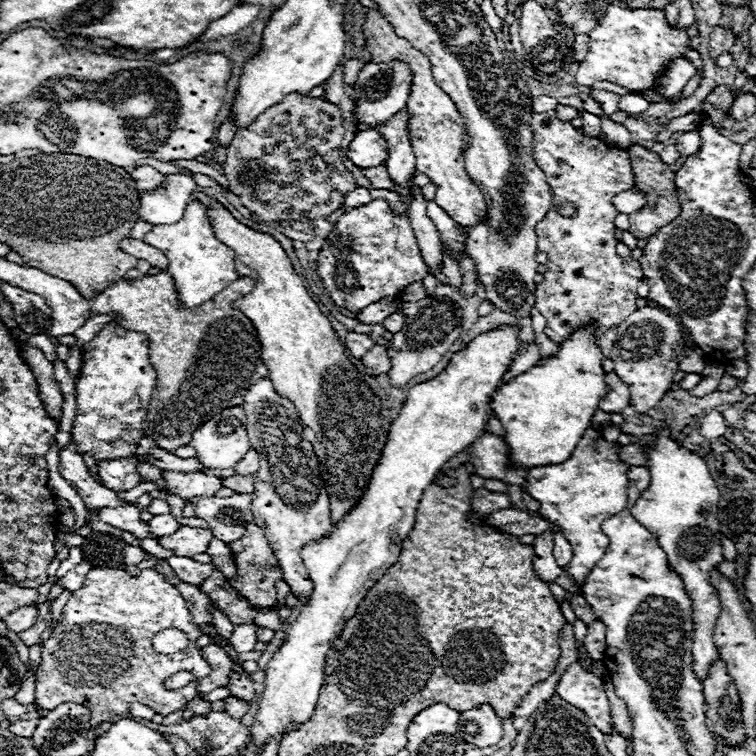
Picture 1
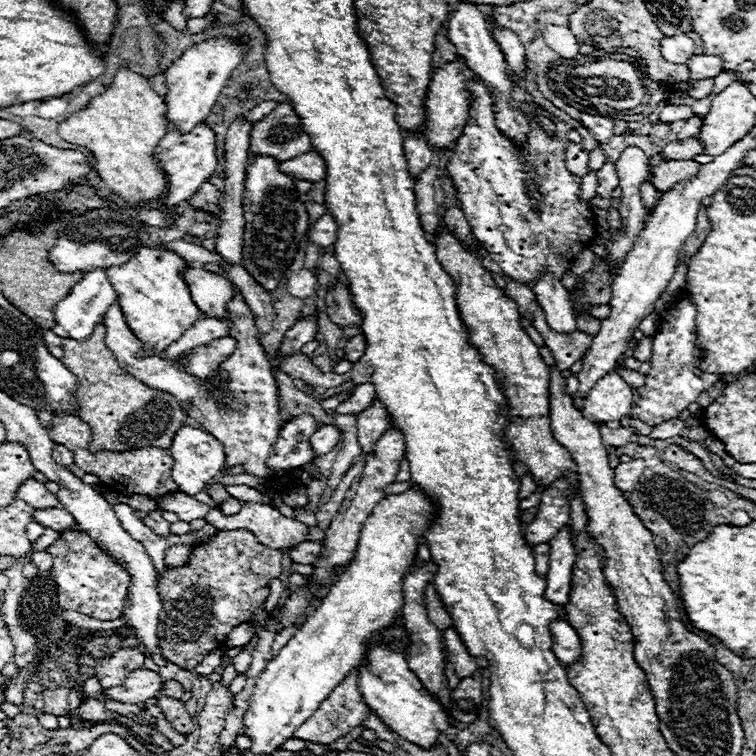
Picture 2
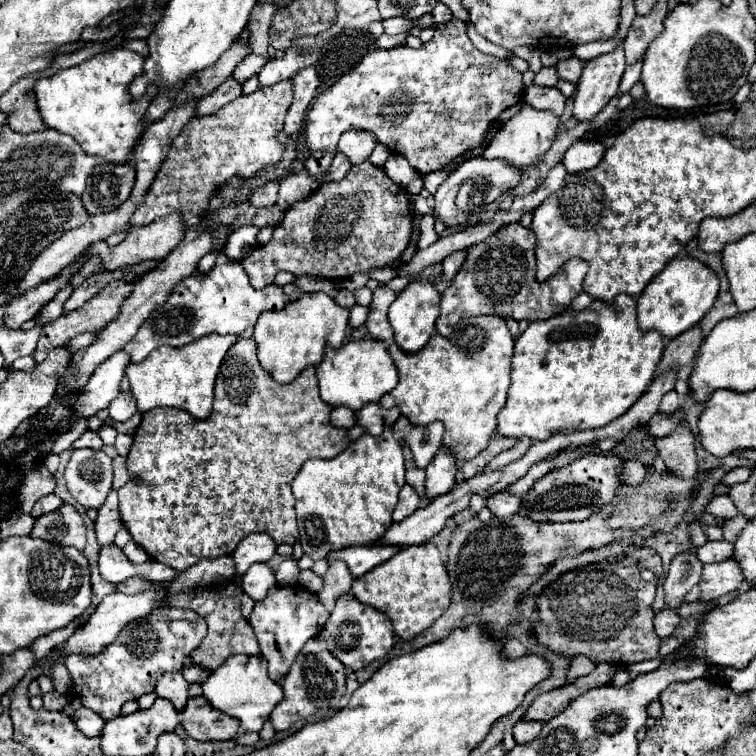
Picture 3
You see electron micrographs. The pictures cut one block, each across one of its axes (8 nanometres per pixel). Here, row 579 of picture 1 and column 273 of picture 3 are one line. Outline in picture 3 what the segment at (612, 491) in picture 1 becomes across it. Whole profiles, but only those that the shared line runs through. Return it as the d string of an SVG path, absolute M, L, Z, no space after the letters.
M252 564L242 578L242 590L256 602L264 600L264 596L274 584L276 584L276 576L268 564Z

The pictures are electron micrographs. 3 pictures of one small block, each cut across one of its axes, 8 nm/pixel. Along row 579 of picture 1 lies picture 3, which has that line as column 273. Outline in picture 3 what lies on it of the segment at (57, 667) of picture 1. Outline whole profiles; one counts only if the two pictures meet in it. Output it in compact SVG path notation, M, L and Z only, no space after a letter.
M284 80L272 88L258 88L248 96L238 96L212 116L190 118L172 142L172 148L160 172L156 174L144 204L136 208L132 226L150 224L152 220L158 220L176 210L200 216L208 208L208 196L216 192L228 178L250 178L256 172L276 164L284 150L284 146L276 140L276 132L282 130L290 104L292 82Z

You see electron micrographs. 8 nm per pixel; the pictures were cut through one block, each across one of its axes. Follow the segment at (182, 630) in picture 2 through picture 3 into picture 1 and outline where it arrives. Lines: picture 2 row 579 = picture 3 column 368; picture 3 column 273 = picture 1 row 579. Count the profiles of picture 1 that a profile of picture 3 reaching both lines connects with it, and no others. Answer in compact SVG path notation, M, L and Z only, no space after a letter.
M254 522L246 524L246 532L240 540L228 544L232 550L232 558L236 562L238 568L238 578L232 580L232 588L244 596L254 608L270 608L276 606L276 582L284 578L282 568L278 566L276 556L272 554L272 548L268 544L268 540L264 538L264 532L260 526L256 526Z

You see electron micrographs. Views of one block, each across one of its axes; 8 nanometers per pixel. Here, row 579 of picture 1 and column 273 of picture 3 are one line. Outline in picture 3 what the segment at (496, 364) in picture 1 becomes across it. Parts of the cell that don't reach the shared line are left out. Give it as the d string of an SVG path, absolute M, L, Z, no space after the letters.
M304 294L286 304L278 312L262 312L254 326L254 340L258 346L258 360L262 368L280 384L292 382L306 366L316 366L324 360L326 348L340 348L346 338L348 310L340 308L330 296Z

